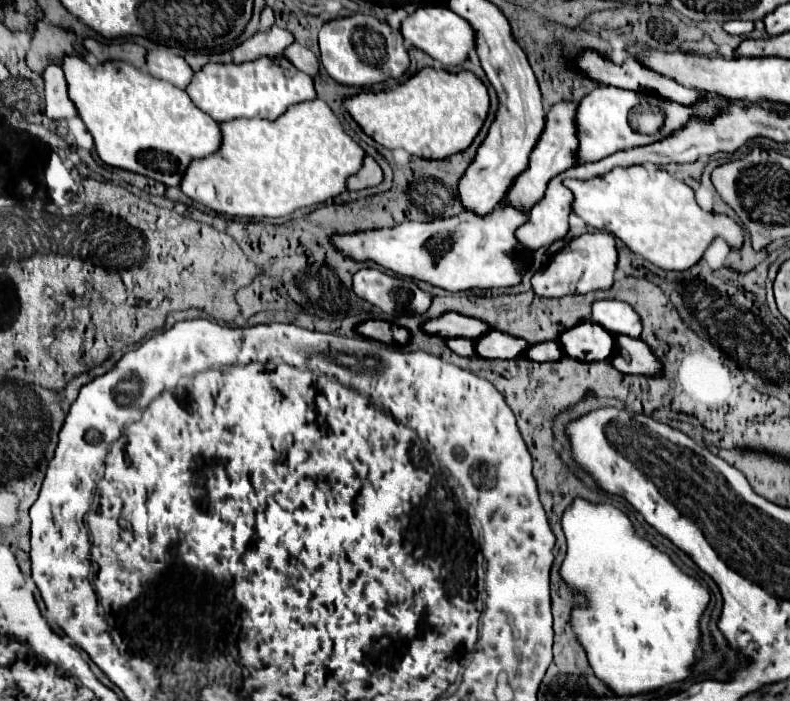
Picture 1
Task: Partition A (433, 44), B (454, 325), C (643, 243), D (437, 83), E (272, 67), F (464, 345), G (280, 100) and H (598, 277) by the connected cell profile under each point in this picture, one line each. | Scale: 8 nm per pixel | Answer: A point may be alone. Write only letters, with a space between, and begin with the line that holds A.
A
B
C
D
E G
F
H

